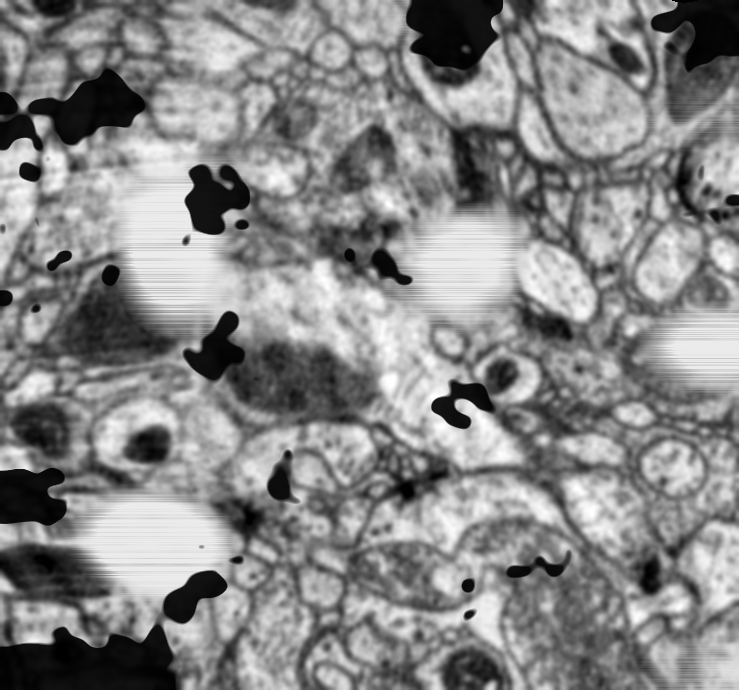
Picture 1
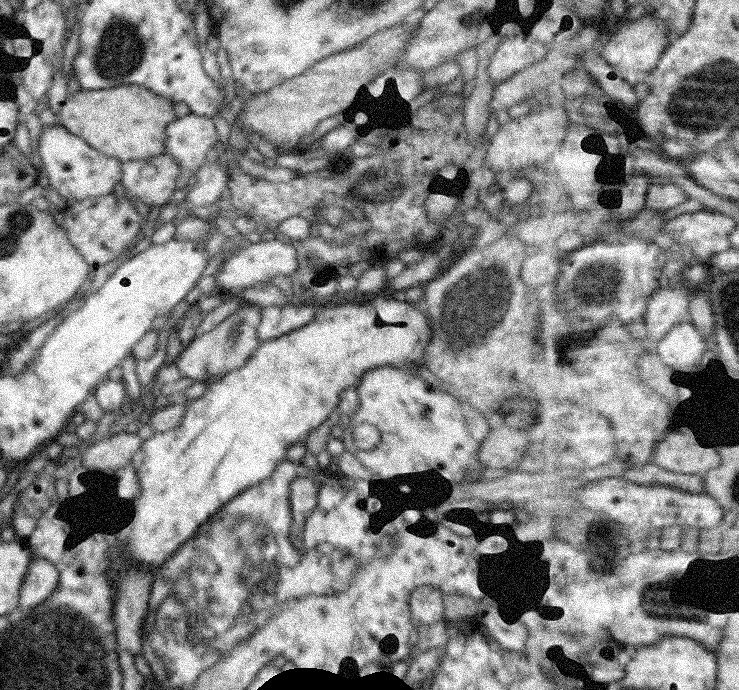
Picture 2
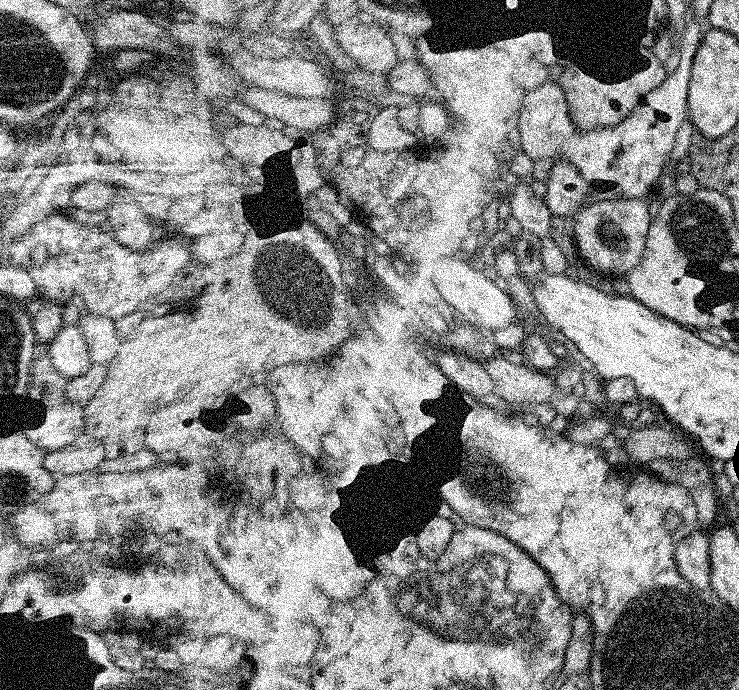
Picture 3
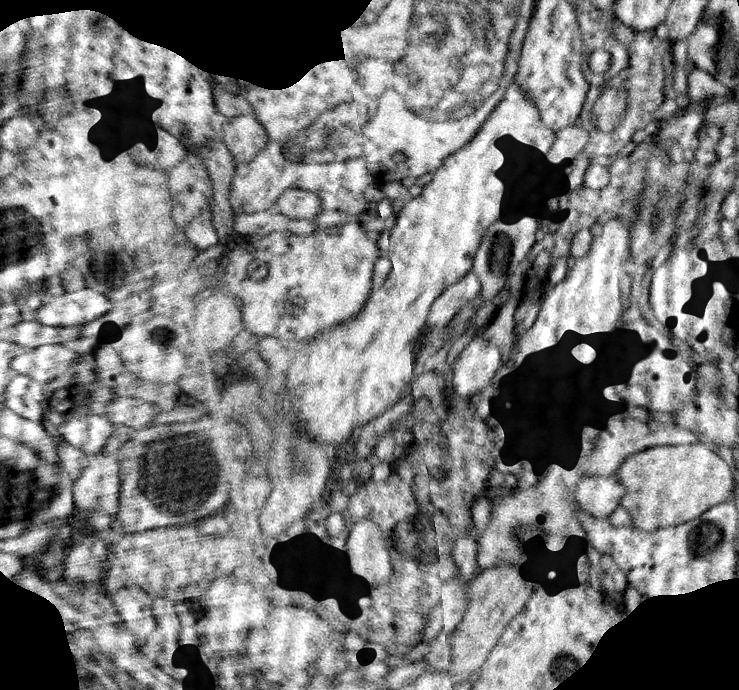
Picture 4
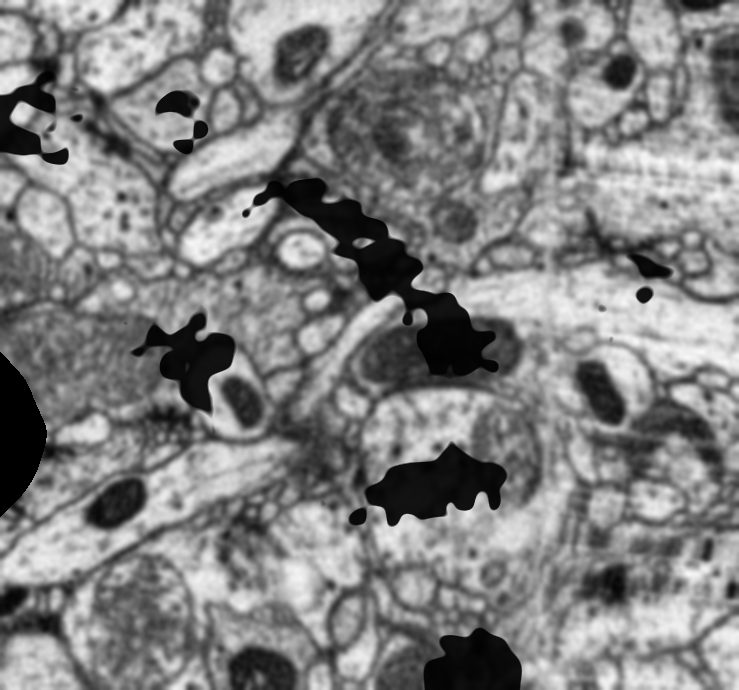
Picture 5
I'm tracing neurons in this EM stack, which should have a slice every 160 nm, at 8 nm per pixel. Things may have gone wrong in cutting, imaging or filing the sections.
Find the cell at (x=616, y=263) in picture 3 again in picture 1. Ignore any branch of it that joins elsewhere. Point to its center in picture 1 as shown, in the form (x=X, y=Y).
(x=602, y=226)

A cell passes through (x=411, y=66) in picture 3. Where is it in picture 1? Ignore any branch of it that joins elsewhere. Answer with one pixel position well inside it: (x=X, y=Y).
(x=329, y=49)

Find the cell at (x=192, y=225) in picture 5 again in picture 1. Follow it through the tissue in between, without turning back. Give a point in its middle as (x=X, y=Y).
(x=559, y=282)

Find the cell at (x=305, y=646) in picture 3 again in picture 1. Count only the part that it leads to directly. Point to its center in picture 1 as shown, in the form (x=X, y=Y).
(x=322, y=588)

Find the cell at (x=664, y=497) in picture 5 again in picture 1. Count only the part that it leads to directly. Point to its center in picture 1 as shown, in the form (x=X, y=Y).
(x=83, y=502)

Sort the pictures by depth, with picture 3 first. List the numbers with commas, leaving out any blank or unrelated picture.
3, 2, 4, 1, 5

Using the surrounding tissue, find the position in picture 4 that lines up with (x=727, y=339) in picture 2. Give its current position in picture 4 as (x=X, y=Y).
(x=49, y=453)

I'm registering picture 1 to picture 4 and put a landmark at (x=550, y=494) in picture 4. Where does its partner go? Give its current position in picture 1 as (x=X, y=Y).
(x=489, y=99)

